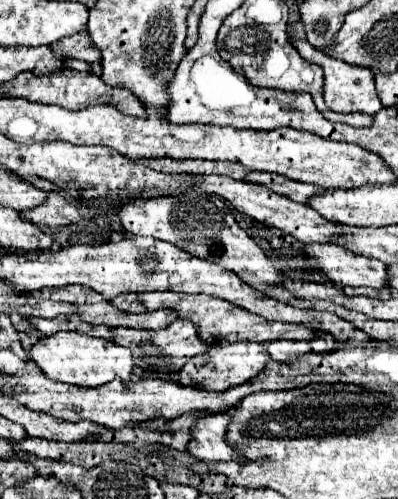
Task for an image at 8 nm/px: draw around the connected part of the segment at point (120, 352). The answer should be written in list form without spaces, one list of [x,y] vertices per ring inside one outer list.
[[[58,332],[54,336],[44,336],[40,338],[30,350],[28,358],[34,360],[48,378],[64,382],[64,384],[74,384],[74,386],[84,386],[84,388],[98,388],[106,382],[112,382],[114,378],[120,378],[122,382],[128,382],[132,378],[132,352],[124,346],[118,346],[110,340],[100,340],[100,338],[90,338],[84,334],[72,334],[72,332]]]

